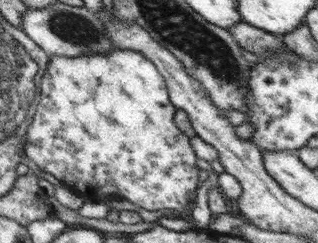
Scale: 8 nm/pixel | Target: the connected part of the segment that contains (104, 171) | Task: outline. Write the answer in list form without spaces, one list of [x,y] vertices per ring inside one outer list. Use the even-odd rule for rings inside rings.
[[[119,48],[114,49],[108,55],[106,53],[102,53],[102,55],[78,55],[78,57],[52,55],[45,74],[42,75],[42,81],[37,109],[38,115],[34,115],[34,121],[30,123],[29,130],[26,131],[26,145],[23,147],[25,155],[32,159],[41,170],[54,175],[62,185],[82,195],[88,201],[126,200],[146,211],[168,211],[172,215],[182,215],[184,211],[188,211],[192,193],[198,189],[198,181],[200,181],[200,169],[196,167],[196,161],[199,157],[190,144],[190,138],[174,122],[177,107],[169,98],[168,84],[151,60],[146,59],[145,56],[136,51]]]

